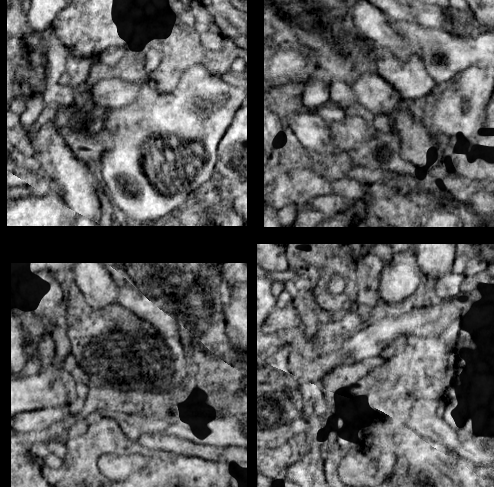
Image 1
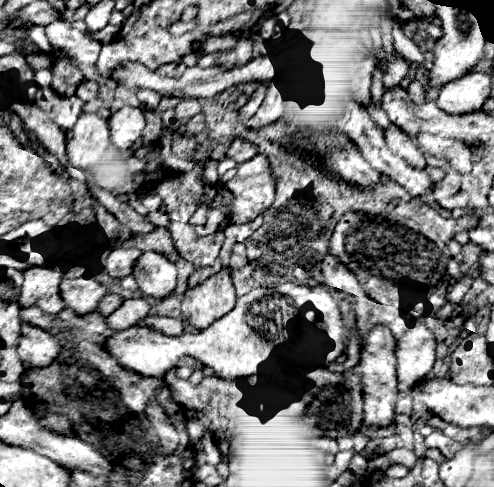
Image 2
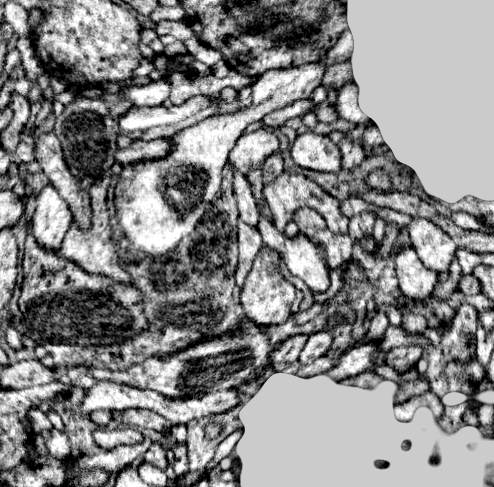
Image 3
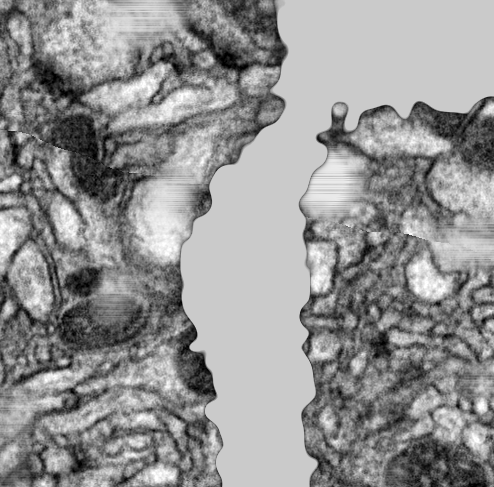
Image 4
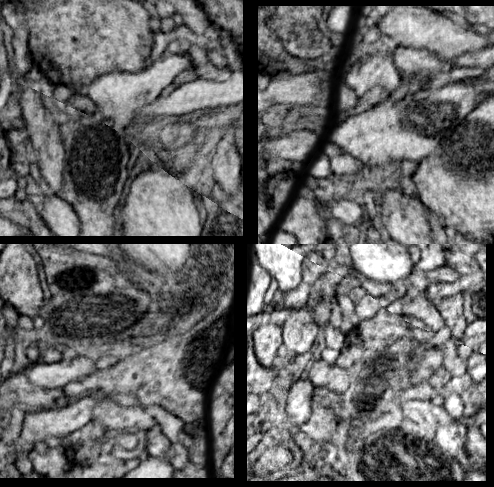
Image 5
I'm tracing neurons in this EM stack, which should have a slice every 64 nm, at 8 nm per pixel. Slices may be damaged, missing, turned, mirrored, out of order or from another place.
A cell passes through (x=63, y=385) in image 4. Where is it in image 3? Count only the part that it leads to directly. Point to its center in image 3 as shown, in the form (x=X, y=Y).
(x=30, y=373)

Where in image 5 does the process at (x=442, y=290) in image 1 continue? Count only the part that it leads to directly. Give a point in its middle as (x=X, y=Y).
(x=450, y=275)

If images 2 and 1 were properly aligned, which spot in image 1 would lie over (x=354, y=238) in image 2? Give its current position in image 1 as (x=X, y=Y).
(x=160, y=349)

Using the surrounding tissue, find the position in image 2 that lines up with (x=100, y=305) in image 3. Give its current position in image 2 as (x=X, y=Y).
(x=367, y=260)

